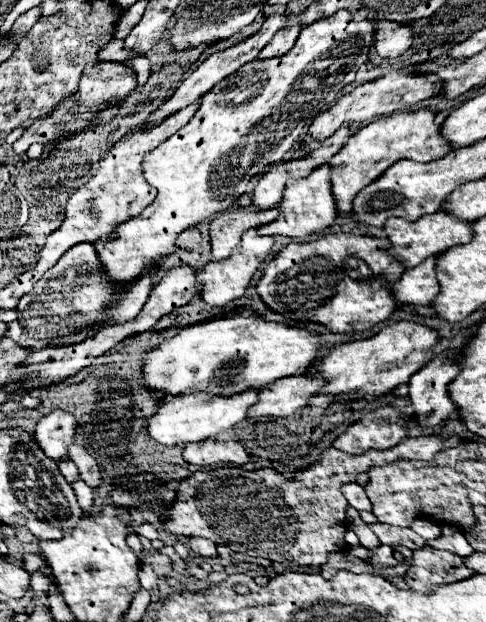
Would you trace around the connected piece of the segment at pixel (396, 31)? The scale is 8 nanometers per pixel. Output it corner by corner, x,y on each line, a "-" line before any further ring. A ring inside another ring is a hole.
380,20
374,24
374,50
382,58
398,58
412,44
412,30
406,24

